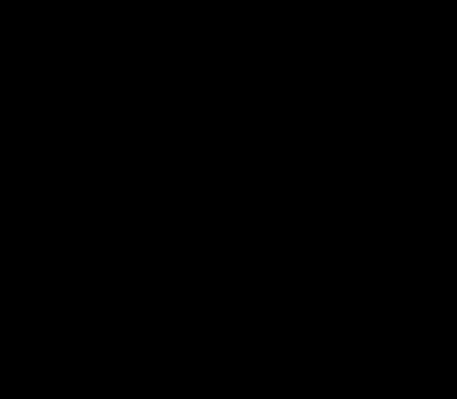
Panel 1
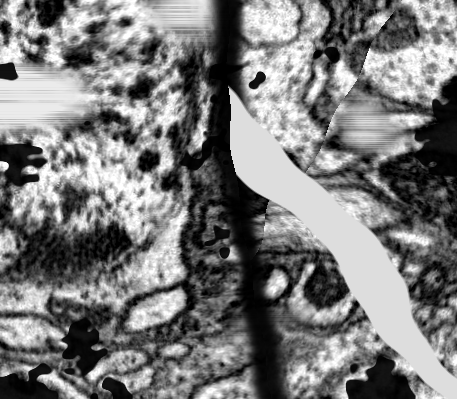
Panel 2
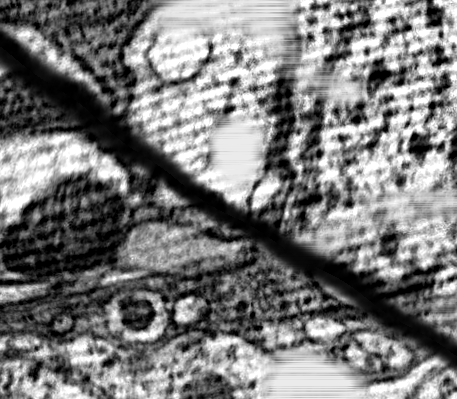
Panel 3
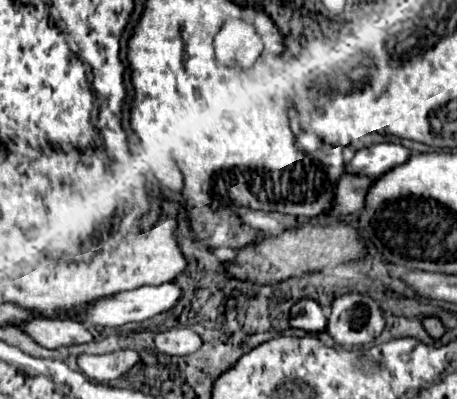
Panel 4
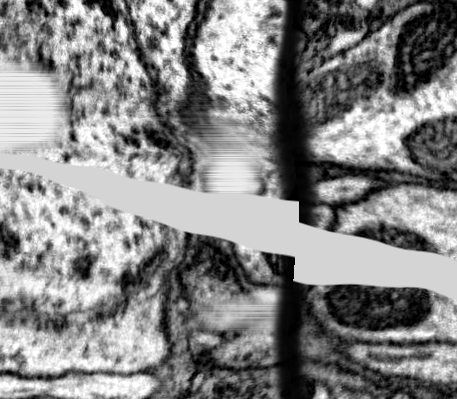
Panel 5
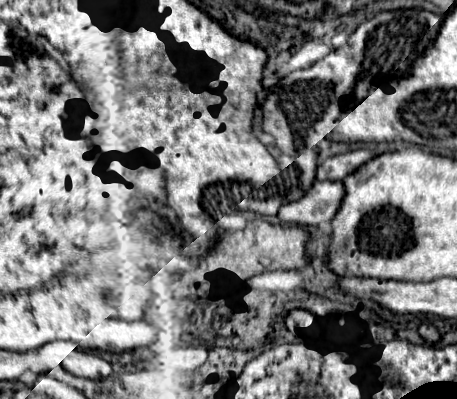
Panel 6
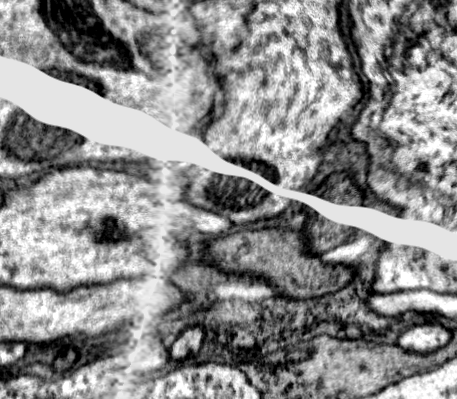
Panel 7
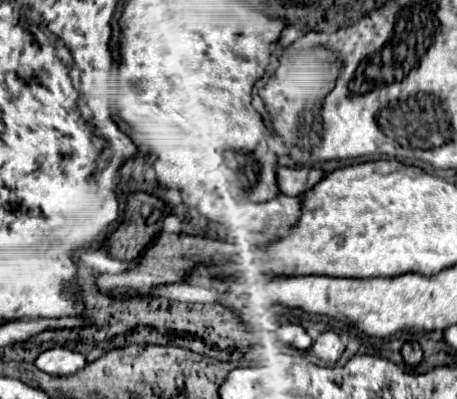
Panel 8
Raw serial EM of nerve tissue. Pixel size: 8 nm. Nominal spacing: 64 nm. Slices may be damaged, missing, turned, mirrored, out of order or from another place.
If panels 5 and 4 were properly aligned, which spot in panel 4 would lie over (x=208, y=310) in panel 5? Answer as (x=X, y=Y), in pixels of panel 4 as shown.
(x=200, y=231)

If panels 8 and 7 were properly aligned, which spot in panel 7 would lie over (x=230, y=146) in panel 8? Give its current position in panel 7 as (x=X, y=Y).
(x=250, y=157)

